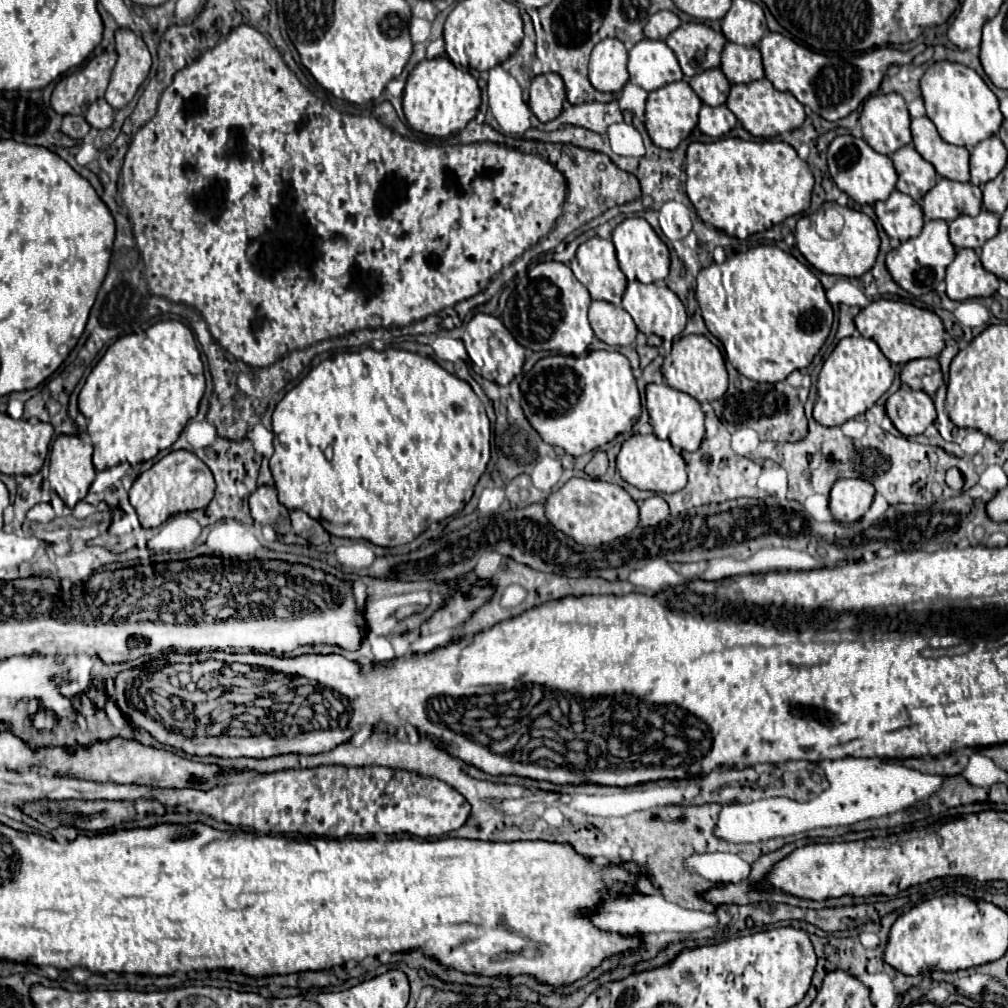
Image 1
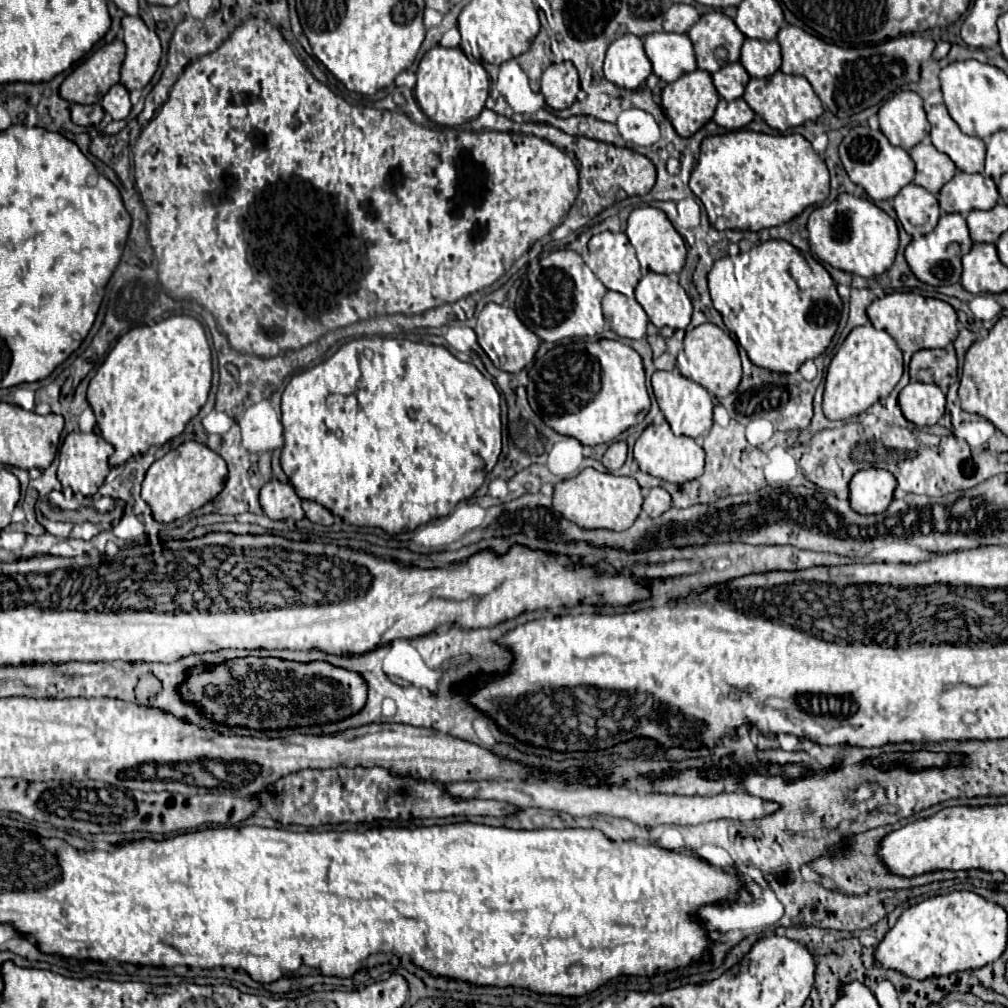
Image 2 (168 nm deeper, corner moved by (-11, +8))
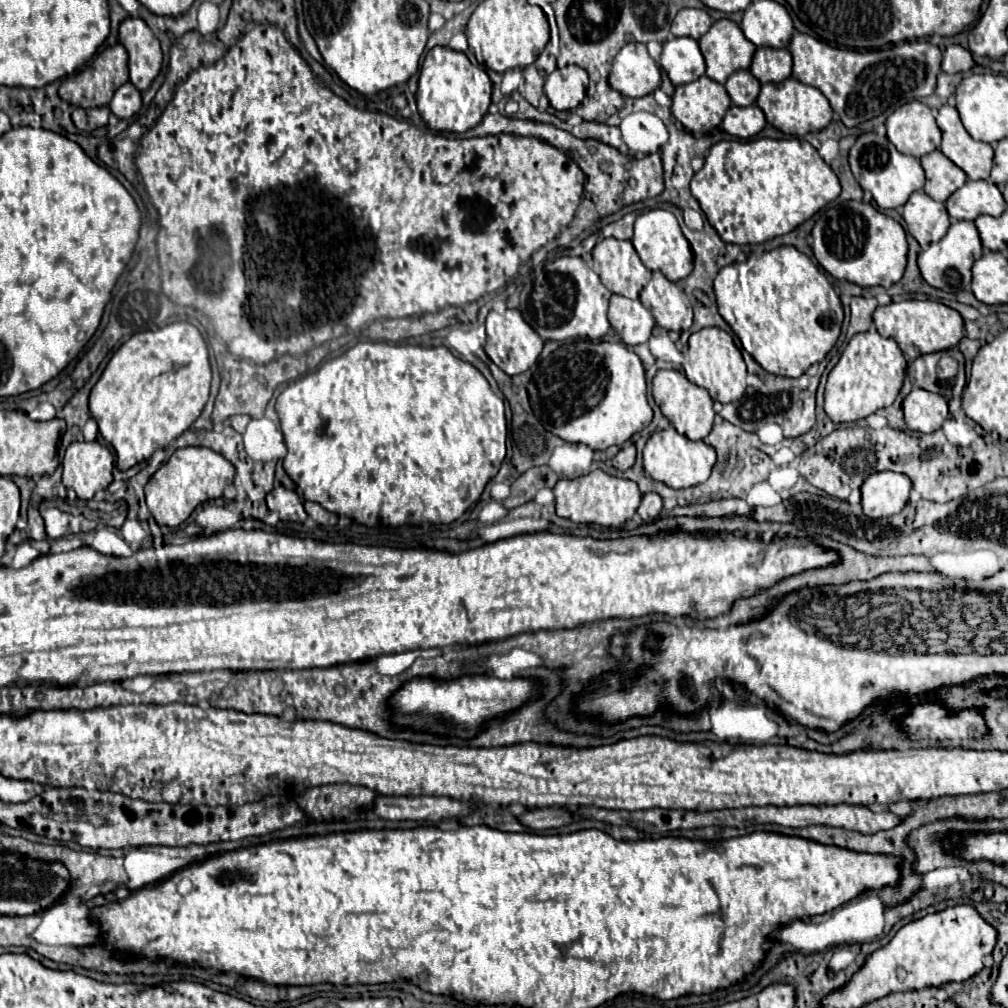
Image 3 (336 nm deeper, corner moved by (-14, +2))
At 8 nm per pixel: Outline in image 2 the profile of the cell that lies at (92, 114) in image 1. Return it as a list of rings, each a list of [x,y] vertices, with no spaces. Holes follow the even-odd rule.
[[[117,83],[109,89],[109,93],[103,97],[101,107],[105,113],[109,113],[113,119],[125,119],[131,111],[131,101],[129,101],[129,91]]]

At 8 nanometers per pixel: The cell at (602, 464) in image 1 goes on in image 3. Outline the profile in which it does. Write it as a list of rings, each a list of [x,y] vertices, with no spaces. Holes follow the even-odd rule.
[[[626,443],[626,445],[618,451],[618,455],[612,459],[612,465],[614,465],[618,471],[626,471],[626,469],[630,469],[630,467],[634,465],[634,459],[636,459],[636,447],[634,447],[634,443]]]

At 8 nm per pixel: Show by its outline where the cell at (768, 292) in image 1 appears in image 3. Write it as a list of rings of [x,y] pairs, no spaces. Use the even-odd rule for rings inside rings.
[[[778,247],[762,253],[760,257],[748,257],[742,263],[732,263],[722,267],[714,279],[714,293],[716,293],[718,313],[738,335],[742,348],[748,351],[768,373],[782,377],[800,377],[810,365],[820,363],[826,357],[826,353],[836,345],[844,321],[840,297],[836,295],[828,277],[818,265],[810,261],[810,257],[800,253],[796,247]]]

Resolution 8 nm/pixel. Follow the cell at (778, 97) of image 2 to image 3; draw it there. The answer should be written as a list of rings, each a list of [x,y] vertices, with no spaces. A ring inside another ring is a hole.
[[[792,77],[784,79],[782,83],[762,85],[760,95],[756,99],[756,105],[764,111],[766,121],[772,123],[776,129],[780,129],[786,135],[802,137],[802,135],[806,135],[810,131],[820,131],[832,119],[832,109],[830,109],[828,99],[816,87],[804,85],[804,83],[800,83],[800,81],[792,79]]]

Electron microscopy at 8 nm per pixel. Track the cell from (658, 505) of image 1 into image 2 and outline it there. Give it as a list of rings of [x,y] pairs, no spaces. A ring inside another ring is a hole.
[[[663,487],[649,489],[649,493],[645,495],[645,503],[643,503],[643,511],[649,517],[657,517],[665,513],[669,507],[671,507],[671,495]]]

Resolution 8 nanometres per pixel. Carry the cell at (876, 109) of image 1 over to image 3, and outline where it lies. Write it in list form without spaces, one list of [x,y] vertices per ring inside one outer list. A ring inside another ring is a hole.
[[[908,101],[886,119],[888,139],[892,145],[912,157],[922,157],[940,147],[940,129],[934,113],[920,101]]]

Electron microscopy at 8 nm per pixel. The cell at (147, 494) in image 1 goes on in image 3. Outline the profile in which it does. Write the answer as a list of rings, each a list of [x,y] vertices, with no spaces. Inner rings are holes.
[[[206,447],[176,449],[174,455],[146,483],[144,487],[146,505],[158,525],[178,527],[194,513],[198,505],[222,497],[224,487],[232,485],[234,471],[236,471],[234,465],[212,449]]]

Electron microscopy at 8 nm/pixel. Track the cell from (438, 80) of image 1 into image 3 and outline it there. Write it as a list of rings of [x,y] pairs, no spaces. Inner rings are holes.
[[[434,47],[424,57],[420,71],[420,93],[416,93],[416,99],[420,103],[420,115],[430,129],[464,133],[476,127],[488,113],[490,93],[490,77],[484,69],[472,65],[464,53],[448,47]]]

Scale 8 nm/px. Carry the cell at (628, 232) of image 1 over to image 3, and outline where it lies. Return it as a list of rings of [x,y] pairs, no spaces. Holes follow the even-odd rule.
[[[652,209],[642,213],[634,223],[632,245],[640,255],[642,263],[650,271],[660,271],[668,281],[680,281],[692,273],[692,249],[680,231],[676,217],[664,209]]]

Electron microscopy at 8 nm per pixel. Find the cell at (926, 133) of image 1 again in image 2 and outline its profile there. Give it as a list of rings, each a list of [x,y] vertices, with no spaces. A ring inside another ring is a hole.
[[[935,105],[927,119],[931,123],[933,145],[951,157],[957,169],[965,173],[981,173],[985,161],[985,143],[979,137],[965,135],[951,119],[945,105]]]

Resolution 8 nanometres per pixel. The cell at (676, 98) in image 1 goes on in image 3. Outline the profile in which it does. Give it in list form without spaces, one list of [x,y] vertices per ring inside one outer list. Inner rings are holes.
[[[702,75],[692,83],[676,87],[670,109],[686,131],[706,133],[722,123],[730,105],[726,89],[718,81]]]

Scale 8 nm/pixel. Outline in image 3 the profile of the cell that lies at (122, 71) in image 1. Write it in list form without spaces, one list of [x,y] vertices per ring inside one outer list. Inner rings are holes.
[[[126,17],[120,23],[120,43],[128,51],[130,83],[144,91],[162,69],[162,49],[150,27],[138,17]]]

